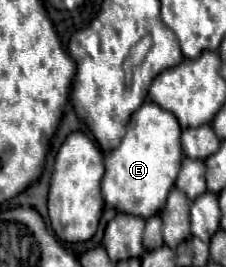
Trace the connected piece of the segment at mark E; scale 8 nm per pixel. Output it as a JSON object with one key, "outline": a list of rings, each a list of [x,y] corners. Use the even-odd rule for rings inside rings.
{"outline":[[[145,102],[133,112],[121,144],[105,154],[105,176],[101,180],[105,204],[113,206],[117,212],[129,212],[141,218],[159,214],[175,186],[181,160],[181,126],[177,124],[177,118],[163,108],[157,108],[157,104]]]}

